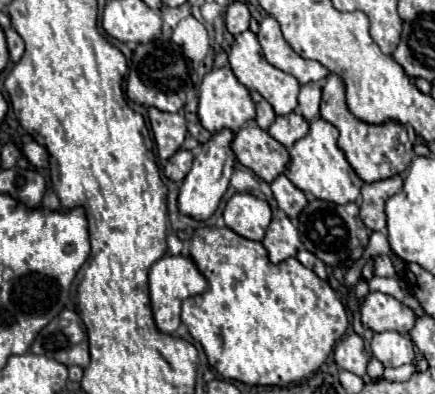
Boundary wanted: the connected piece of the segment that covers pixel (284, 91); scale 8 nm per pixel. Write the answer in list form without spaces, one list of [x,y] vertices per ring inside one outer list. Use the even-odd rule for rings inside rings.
[[[246,30],[238,36],[234,36],[232,40],[232,46],[230,46],[230,52],[228,52],[228,62],[232,66],[232,72],[236,74],[236,78],[250,90],[256,90],[260,92],[274,108],[274,112],[280,116],[280,114],[290,114],[296,106],[298,106],[298,92],[300,92],[300,84],[294,76],[274,68],[262,54],[260,50],[260,44],[258,44],[258,38],[252,30]]]

